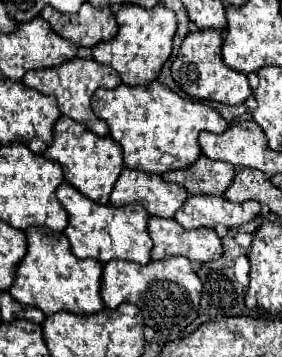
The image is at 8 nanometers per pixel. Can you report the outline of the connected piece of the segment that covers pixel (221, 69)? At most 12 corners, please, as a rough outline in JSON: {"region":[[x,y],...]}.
{"region":[[198,30],[172,62],[174,82],[196,100],[230,106],[252,94],[222,62],[222,34]]}

